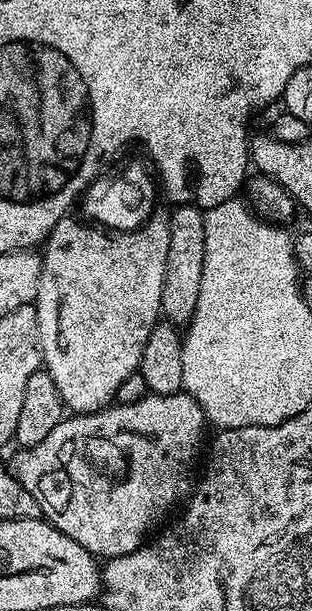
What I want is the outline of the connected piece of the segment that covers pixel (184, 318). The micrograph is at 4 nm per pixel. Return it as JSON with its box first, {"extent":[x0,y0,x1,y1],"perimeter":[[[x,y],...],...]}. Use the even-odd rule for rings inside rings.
{"extent":[160,205,204,325],"perimeter":[[[180,205],[170,213],[170,234],[168,235],[168,263],[164,263],[164,283],[160,291],[161,316],[171,325],[189,325],[196,311],[196,299],[200,295],[200,279],[204,275],[204,219],[203,210],[195,205]]]}

